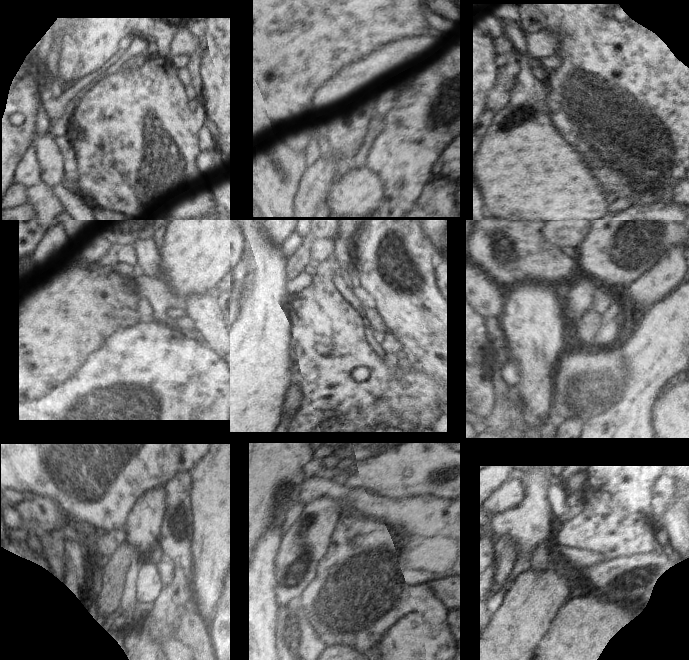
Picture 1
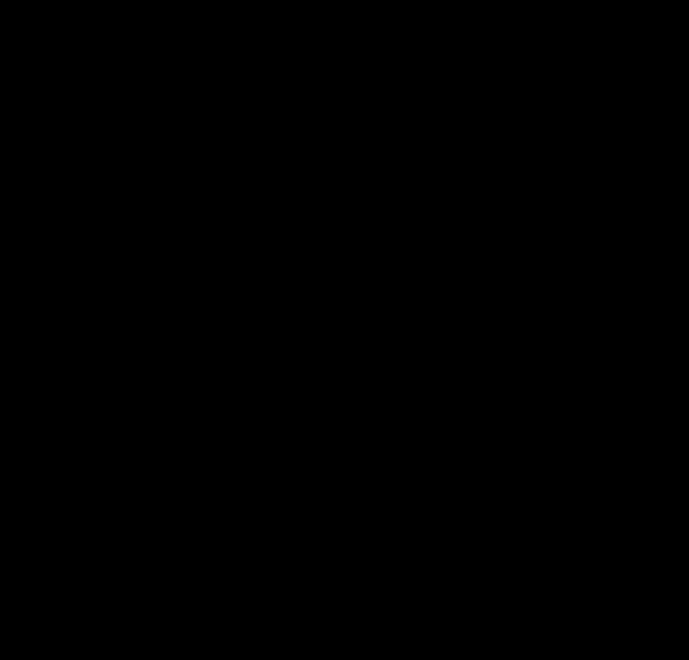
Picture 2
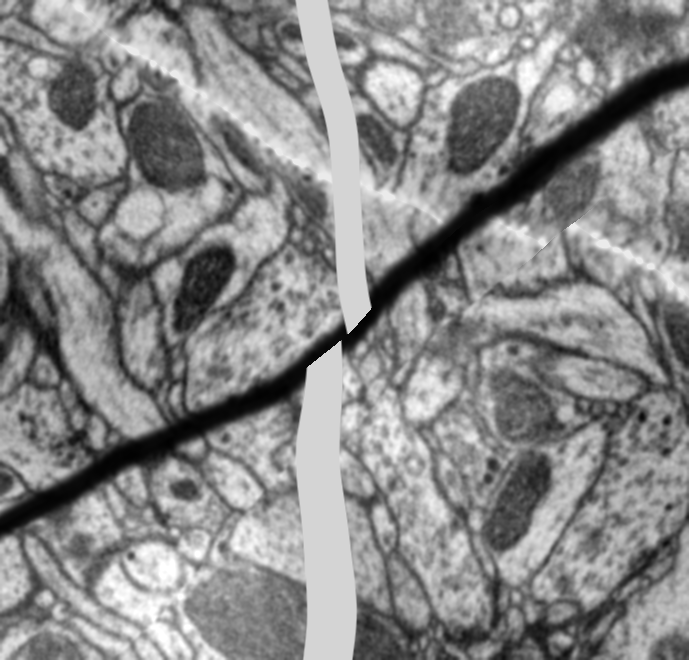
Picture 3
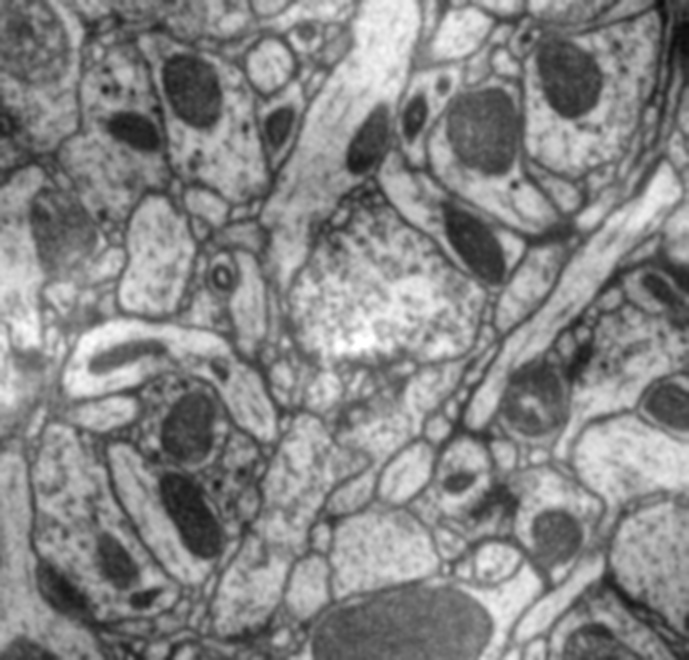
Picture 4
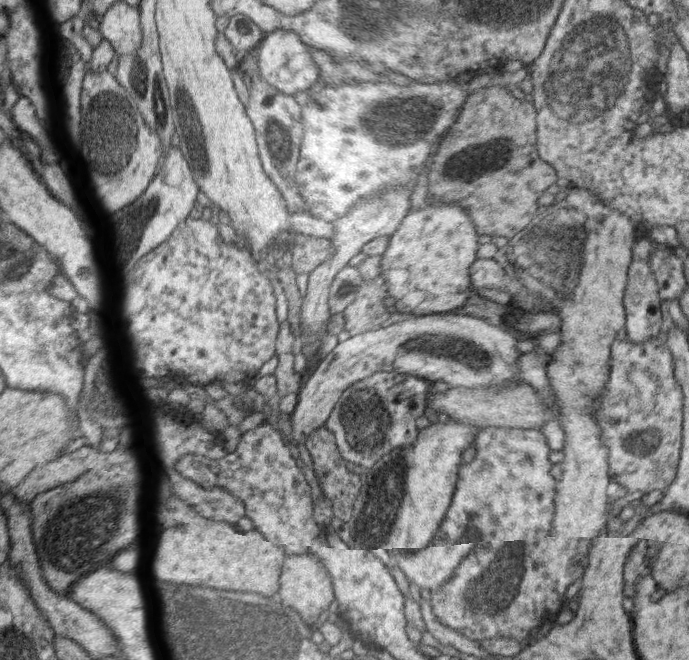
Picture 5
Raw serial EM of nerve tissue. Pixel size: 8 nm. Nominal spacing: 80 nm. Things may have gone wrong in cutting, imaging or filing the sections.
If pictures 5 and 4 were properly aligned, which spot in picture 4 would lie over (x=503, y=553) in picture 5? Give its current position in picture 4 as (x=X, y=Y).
(x=115, y=538)

